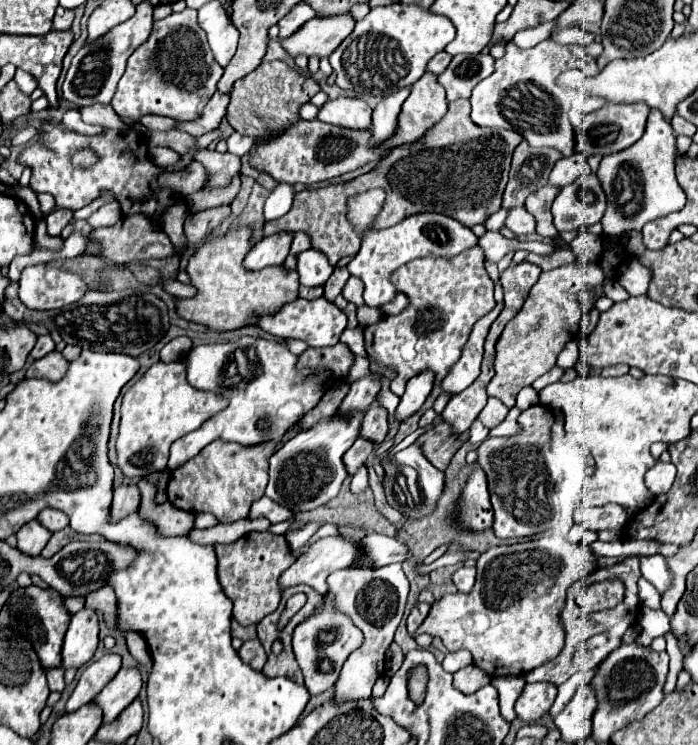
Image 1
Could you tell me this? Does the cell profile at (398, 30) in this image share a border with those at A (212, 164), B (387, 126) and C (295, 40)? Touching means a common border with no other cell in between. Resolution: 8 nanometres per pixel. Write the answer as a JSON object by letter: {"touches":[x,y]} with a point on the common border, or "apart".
{"A":"apart","B":{"touches":[394,92]},"C":{"touches":[343,40]}}

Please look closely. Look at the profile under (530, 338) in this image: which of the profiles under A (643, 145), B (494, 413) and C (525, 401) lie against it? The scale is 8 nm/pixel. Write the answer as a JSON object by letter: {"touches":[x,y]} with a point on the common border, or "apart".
{"A":{"touches":[602,271]},"B":{"touches":[499,400]},"C":{"touches":[518,392]}}

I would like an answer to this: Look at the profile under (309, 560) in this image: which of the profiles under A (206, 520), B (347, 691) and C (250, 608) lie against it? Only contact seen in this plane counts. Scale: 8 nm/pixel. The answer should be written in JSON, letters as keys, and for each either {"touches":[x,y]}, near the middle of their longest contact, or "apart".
{"A":"apart","B":{"touches":[330,574]},"C":{"touches":[280,574]}}

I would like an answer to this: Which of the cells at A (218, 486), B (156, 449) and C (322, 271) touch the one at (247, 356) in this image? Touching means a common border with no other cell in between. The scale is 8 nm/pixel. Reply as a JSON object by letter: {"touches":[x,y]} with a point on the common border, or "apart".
{"A":{"touches":[225,442]},"B":{"touches":[207,419]},"C":"apart"}

